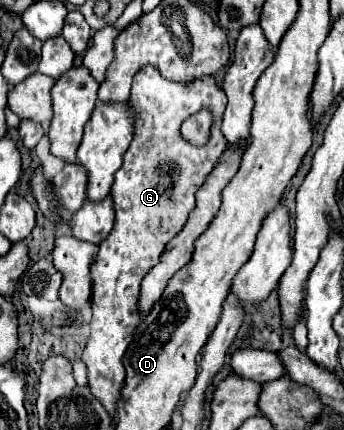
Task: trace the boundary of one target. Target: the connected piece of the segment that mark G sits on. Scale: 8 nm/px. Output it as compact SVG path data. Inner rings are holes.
M146 64L134 74L128 104L134 112L134 136L110 190L116 212L114 228L106 240L100 242L98 256L90 268L94 282L94 316L90 320L88 344L82 354L82 360L88 366L88 386L112 414L116 414L116 396L120 396L124 384L124 366L120 364L120 358L140 322L136 308L140 280L160 260L166 244L184 228L188 214L194 208L194 194L214 170L226 148L220 132L226 94L212 76L200 76L192 80L192 84L172 82ZM202 108L208 108L212 114L210 138L204 146L192 146L180 136L180 126L188 116Z

